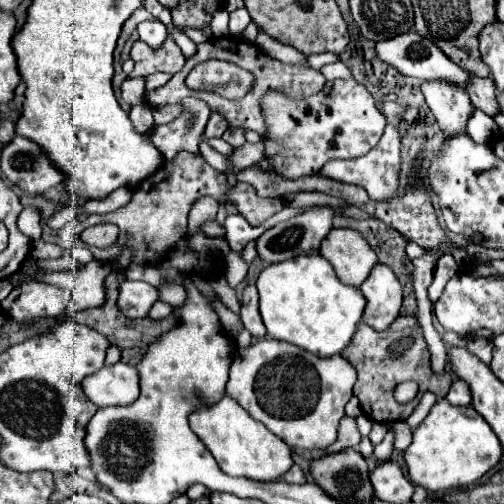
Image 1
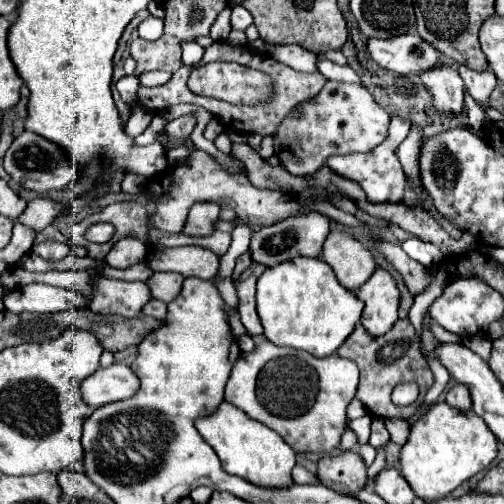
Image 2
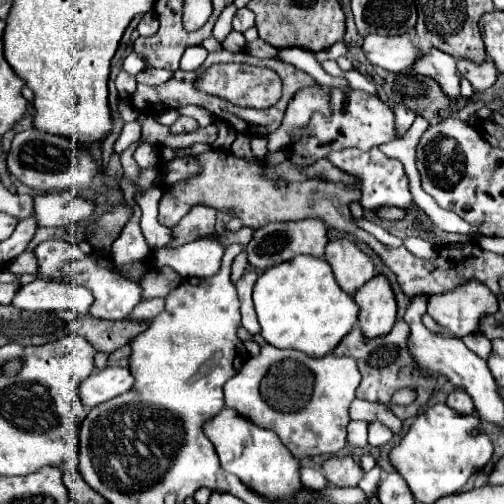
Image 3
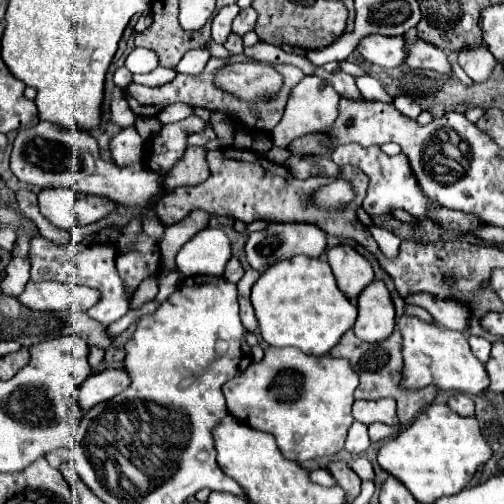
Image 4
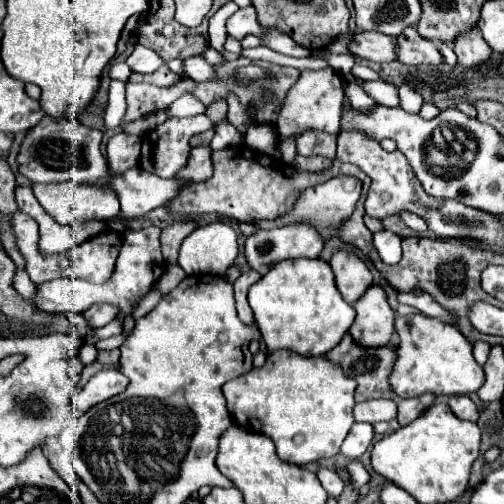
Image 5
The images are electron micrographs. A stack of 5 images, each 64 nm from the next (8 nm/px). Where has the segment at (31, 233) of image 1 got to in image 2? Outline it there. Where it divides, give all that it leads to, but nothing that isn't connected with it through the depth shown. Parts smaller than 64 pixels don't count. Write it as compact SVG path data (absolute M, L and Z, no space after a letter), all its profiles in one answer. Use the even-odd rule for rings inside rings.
M36 198L28 204L28 208L24 210L24 214L18 220L22 224L34 228L36 232L40 232L48 224L54 224L58 220L58 216L64 216L64 214L66 214L64 202L56 202L50 198Z

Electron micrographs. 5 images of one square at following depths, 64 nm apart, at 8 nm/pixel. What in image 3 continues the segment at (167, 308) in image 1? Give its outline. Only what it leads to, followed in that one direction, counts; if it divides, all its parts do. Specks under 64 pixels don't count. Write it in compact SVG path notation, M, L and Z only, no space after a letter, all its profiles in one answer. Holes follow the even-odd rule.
M152 298L152 300L142 300L130 314L132 322L138 320L152 320L154 316L158 316L164 310L164 298Z

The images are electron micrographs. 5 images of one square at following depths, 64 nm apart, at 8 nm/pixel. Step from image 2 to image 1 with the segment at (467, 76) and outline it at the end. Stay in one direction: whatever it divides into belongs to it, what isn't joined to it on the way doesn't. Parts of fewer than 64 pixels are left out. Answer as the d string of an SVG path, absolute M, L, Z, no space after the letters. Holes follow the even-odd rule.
M468 72L468 76L470 76L470 80L468 80L468 86L466 86L466 92L468 92L472 104L476 108L480 108L482 112L486 112L488 116L494 116L498 112L494 80L490 76L480 78L480 76L474 76L470 72Z

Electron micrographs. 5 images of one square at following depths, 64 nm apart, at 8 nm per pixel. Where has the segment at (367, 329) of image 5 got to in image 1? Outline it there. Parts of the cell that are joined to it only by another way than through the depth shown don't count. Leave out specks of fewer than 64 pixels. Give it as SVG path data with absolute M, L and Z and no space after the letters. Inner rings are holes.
M376 264L360 286L360 292L366 298L362 320L376 332L388 330L390 324L398 318L402 304L402 288L394 272L384 264Z

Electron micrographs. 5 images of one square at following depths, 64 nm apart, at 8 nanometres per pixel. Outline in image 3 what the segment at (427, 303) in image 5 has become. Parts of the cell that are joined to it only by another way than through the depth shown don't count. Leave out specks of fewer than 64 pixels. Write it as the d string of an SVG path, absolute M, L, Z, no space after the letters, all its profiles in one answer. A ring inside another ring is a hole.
M478 280L446 294L428 296L428 314L452 336L464 338L476 332L484 314L496 312L496 296Z

